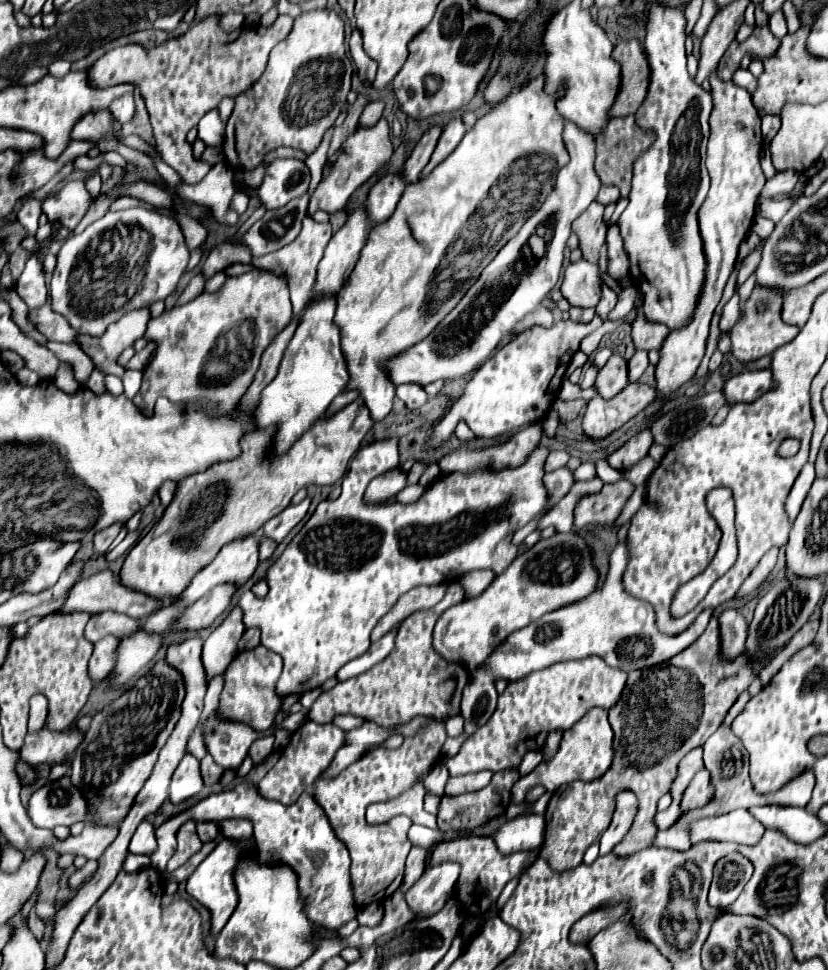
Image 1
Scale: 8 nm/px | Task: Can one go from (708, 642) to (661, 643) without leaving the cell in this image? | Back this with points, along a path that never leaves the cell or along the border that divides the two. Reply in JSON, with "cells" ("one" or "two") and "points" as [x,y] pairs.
{"cells":"two","points":[[628,673],[634,670],[643,670],[644,668],[657,666],[662,662],[670,660],[676,654],[683,652],[706,631],[709,621],[713,618]]}

